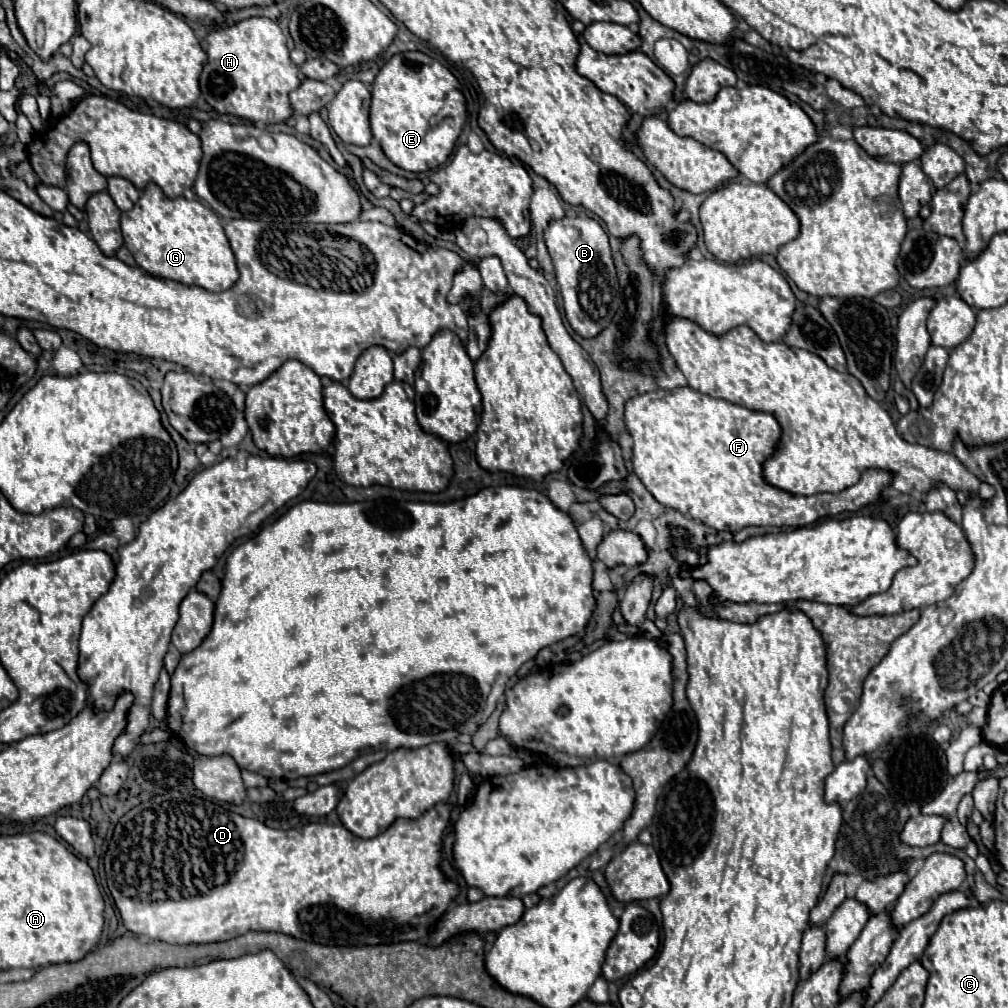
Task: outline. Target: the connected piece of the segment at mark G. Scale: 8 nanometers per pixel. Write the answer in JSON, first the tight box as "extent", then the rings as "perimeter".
{"extent":[122,183,240,291],"perimeter":[[[154,183],[142,191],[142,195],[132,211],[122,213],[122,235],[124,235],[126,247],[134,255],[136,263],[150,275],[172,279],[172,281],[178,281],[184,285],[198,285],[208,291],[226,291],[240,277],[236,257],[232,255],[230,243],[226,239],[226,233],[224,233],[224,227],[222,227],[218,215],[196,199],[194,201],[188,201],[184,197],[168,199],[160,191],[160,187],[156,187]]]}

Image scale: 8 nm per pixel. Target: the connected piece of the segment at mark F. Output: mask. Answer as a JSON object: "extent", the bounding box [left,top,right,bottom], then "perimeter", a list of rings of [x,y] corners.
{"extent":[626,387,892,533],"perimeter":[[[678,387],[664,399],[656,399],[656,393],[646,393],[626,403],[626,427],[634,439],[632,447],[632,469],[646,485],[646,489],[664,507],[676,509],[702,521],[718,531],[736,533],[748,525],[774,525],[774,527],[804,527],[824,517],[834,517],[844,511],[858,511],[866,505],[882,501],[882,491],[890,487],[892,473],[884,469],[866,469],[860,481],[840,493],[818,493],[810,497],[792,495],[764,481],[762,463],[774,455],[780,441],[780,423],[770,413],[750,411],[746,407],[702,395],[690,387]]]}

